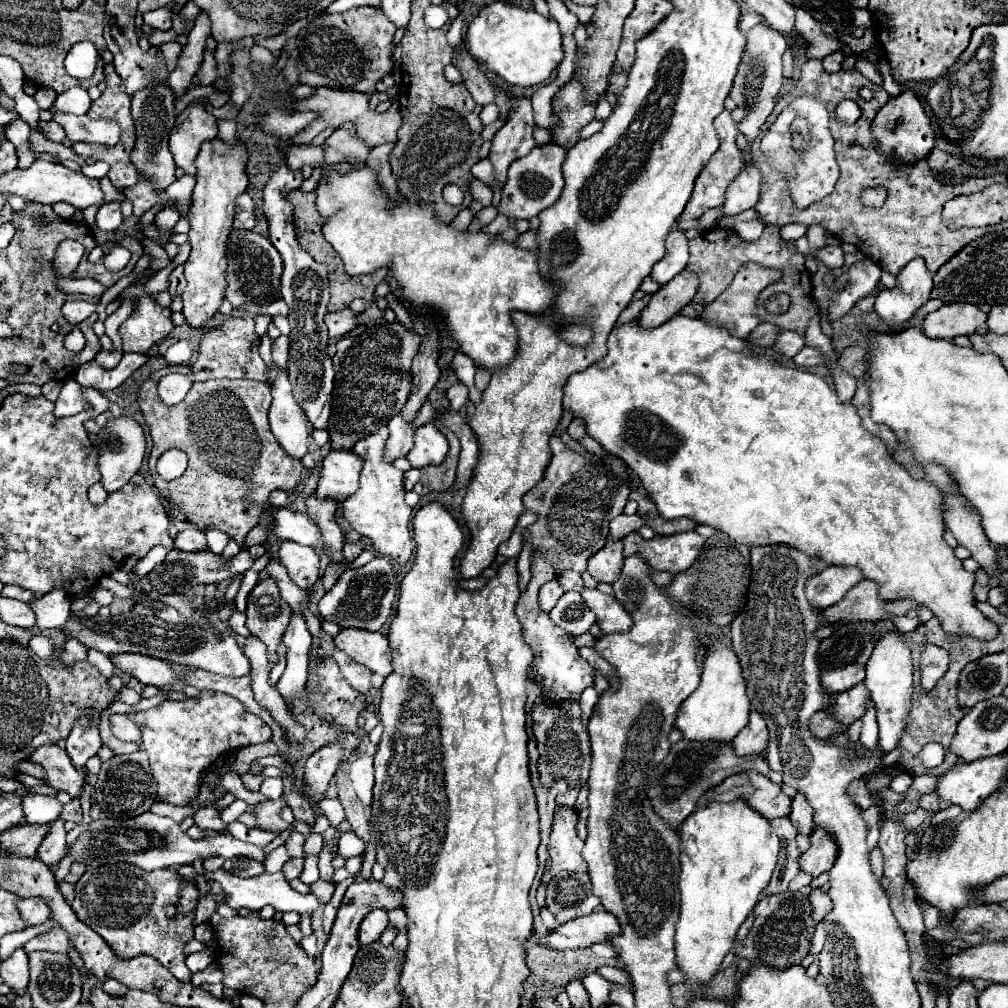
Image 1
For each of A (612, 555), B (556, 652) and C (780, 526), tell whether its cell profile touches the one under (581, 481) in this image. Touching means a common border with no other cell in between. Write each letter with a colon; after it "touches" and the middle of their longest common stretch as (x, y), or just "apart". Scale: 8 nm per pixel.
A: touches (594, 553)
B: touches (548, 558)
C: touches (621, 459)

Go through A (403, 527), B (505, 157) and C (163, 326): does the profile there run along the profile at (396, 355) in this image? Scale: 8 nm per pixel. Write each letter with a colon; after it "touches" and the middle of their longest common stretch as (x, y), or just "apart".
A: touches (368, 435)
B: apart
C: apart

